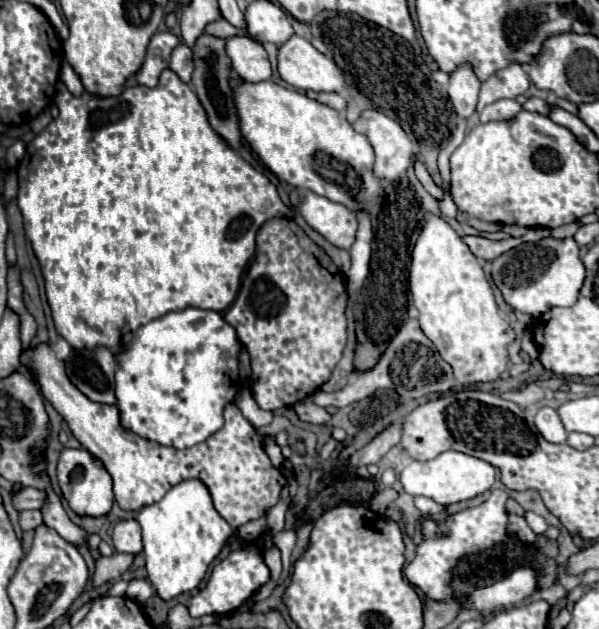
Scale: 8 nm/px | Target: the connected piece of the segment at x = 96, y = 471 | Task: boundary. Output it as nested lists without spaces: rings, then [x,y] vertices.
[[[64,449],[60,453],[60,457],[58,457],[58,483],[60,483],[60,489],[62,489],[64,497],[68,499],[70,507],[78,515],[100,517],[100,515],[106,515],[110,511],[112,503],[114,503],[112,479],[108,475],[108,471],[86,449]]]

